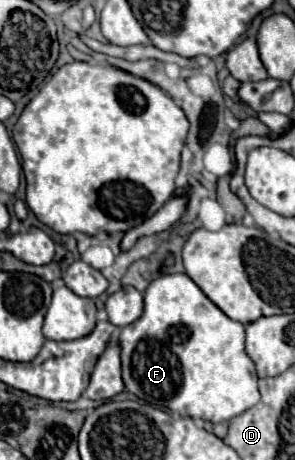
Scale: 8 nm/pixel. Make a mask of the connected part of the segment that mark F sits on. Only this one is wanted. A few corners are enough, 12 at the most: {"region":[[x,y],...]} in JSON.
{"region":[[163,275],[121,329],[139,399],[223,423],[259,401],[245,327]]}

